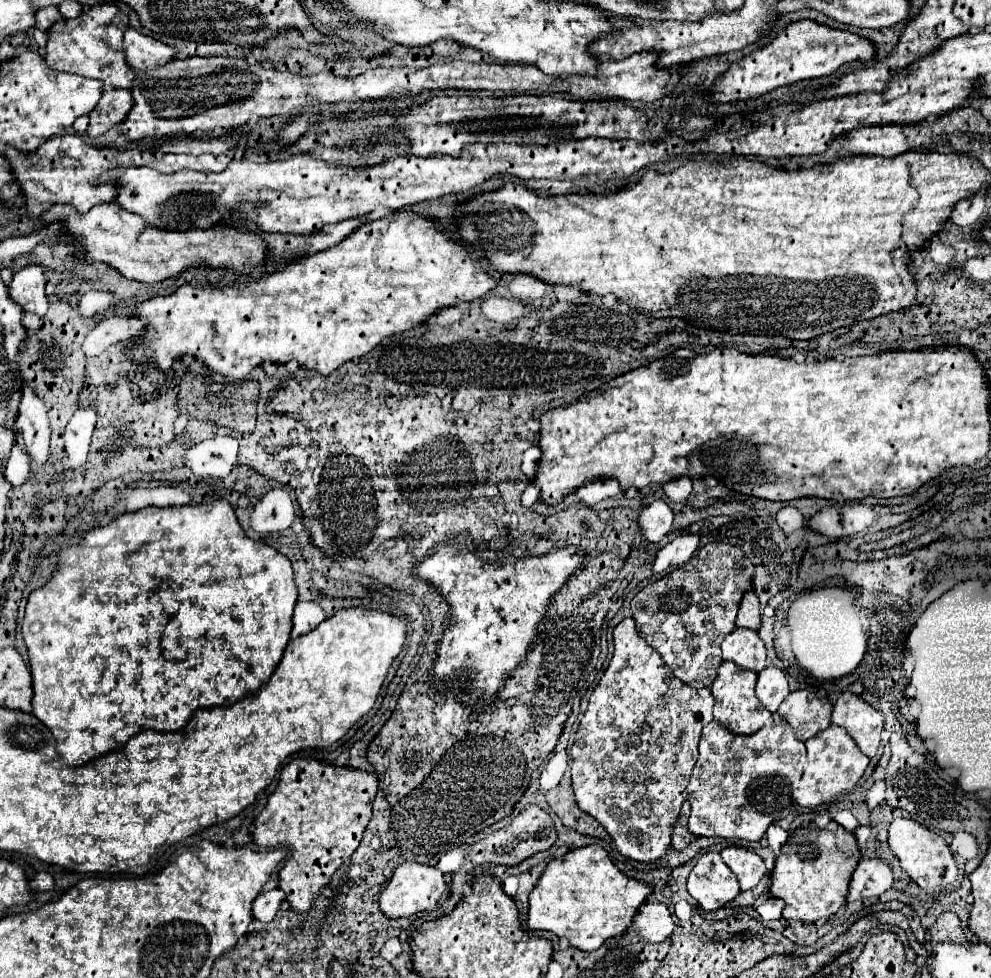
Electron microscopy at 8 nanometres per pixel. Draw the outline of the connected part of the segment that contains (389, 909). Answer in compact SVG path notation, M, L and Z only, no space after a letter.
M404 862L404 864L396 866L392 880L382 890L380 910L390 918L404 918L404 916L412 916L416 912L434 910L440 896L444 894L444 890L446 890L444 874L438 868L424 866L424 864L418 864L418 862Z

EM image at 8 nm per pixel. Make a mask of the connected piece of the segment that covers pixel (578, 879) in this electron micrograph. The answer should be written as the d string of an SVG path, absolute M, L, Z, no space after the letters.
M602 846L574 848L564 858L554 858L530 892L528 928L548 930L558 938L566 938L570 946L592 952L632 924L632 916L650 892L650 886L624 876Z

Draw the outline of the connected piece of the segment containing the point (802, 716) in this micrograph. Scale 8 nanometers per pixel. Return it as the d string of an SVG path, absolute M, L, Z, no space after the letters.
M798 690L786 696L778 714L790 724L798 740L808 740L830 726L832 704L810 690Z

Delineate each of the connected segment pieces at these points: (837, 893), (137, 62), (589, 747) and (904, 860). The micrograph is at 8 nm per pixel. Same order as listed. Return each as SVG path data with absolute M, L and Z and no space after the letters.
M830 820L828 826L822 830L794 834L790 842L782 848L782 854L784 856L776 858L776 866L770 876L770 894L784 900L782 916L788 922L828 922L844 904L850 876L860 860L856 838L840 824Z
M128 28L124 34L124 52L126 52L126 62L134 70L160 68L176 56L174 46L168 46L152 36L144 36L134 28Z
M624 618L616 628L614 628L614 656L602 676L602 680L598 682L598 686L594 688L590 702L588 702L588 710L582 716L582 722L578 726L578 732L574 736L574 744L570 748L572 754L572 790L574 790L574 798L580 810L584 810L586 814L590 814L592 818L596 818L606 832L612 836L618 852L626 858L638 860L638 862L658 862L666 856L668 848L670 848L670 836L672 836L672 828L674 822L680 814L682 802L684 802L684 788L690 782L690 772L694 768L696 756L698 756L698 740L700 740L700 732L706 724L712 722L712 706L714 706L714 698L710 694L710 690L696 690L688 684L684 684L682 680L678 680L670 668L662 662L662 658L656 654L656 650L652 650L636 632L636 624L632 618Z
M896 818L890 828L888 828L888 844L890 850L894 852L894 856L900 860L902 870L930 896L938 898L944 890L948 890L950 886L956 884L956 876L958 876L958 868L956 862L952 858L952 852L948 848L948 844L944 842L942 836L938 836L936 832L924 828L922 824L908 820L908 818Z

